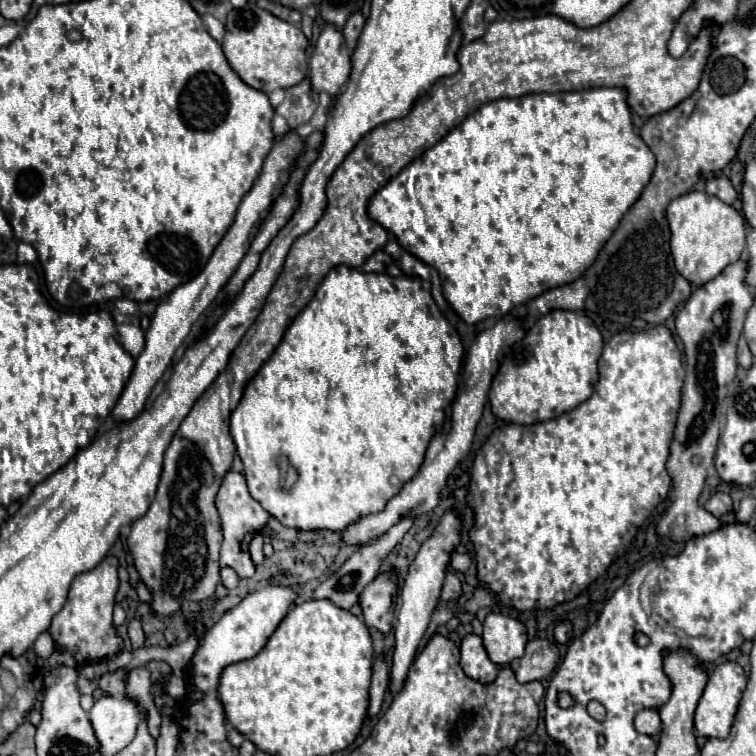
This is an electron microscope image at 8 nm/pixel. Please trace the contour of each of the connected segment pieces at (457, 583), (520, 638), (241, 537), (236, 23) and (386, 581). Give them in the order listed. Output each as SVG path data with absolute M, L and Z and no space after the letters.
M447 572L447 578L445 578L445 584L443 584L443 594L441 594L441 600L445 602L451 602L451 600L459 600L463 594L463 586L461 586L461 580L453 574L453 572Z
M499 612L487 614L481 637L489 658L495 664L509 664L511 660L521 658L527 644L525 626L519 620Z
M229 470L225 474L223 484L215 498L215 506L221 516L221 528L223 528L223 544L221 544L221 560L219 562L221 562L221 566L233 568L239 574L239 578L251 578L255 574L255 564L249 556L249 542L257 532L261 532L261 528L267 526L271 516L259 502L255 502L251 498L247 484L245 484L245 476L239 472L233 472L233 470Z
M247 2L247 6L229 12L225 28L227 32L221 42L225 58L239 78L251 88L269 94L277 88L295 86L307 76L307 38L295 24L279 20L255 2Z
M397 572L377 576L361 594L359 604L363 608L365 624L371 630L389 634L395 620L395 596L397 596Z

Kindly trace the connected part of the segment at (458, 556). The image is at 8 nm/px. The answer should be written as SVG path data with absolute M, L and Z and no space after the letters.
M455 552L455 554L451 556L451 568L457 570L457 572L464 573L465 570L469 568L469 564L471 564L471 557L468 554Z

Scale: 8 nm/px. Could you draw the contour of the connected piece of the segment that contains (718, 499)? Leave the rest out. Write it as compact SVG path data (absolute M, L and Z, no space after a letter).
M715 492L707 504L705 504L705 510L711 512L715 518L721 518L723 514L731 512L733 510L733 502L731 502L731 496L725 494L725 492Z

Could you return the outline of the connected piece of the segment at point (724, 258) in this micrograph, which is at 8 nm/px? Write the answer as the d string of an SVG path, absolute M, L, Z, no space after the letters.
M687 192L675 198L667 208L667 220L671 226L671 254L675 266L683 278L691 284L705 284L725 266L737 262L745 250L745 218L733 206L721 202L707 192Z

